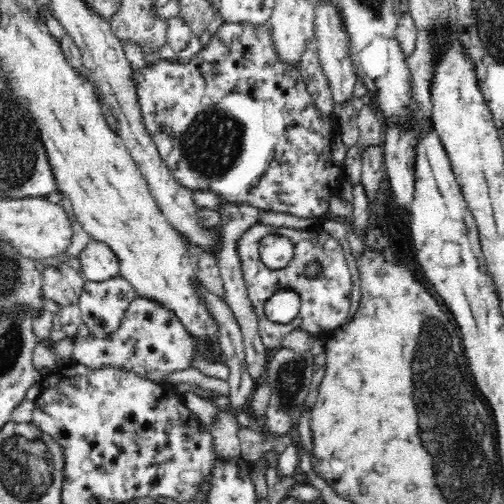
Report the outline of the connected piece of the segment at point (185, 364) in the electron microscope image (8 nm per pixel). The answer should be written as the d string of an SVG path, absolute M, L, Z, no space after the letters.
M136 295L130 302L120 326L112 332L96 338L92 334L88 336L74 335L74 355L73 363L95 368L114 368L118 370L130 371L134 374L151 380L156 384L163 384L170 380L177 371L187 371L194 366L196 358L208 360L210 362L222 362L221 352L216 344L200 341L194 337L179 317L168 308L165 308L159 301L151 297Z

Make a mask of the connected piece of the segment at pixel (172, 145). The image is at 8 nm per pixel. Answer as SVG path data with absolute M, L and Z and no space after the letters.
M226 21L216 34L211 36L210 42L200 49L193 61L181 63L178 60L159 58L140 70L137 80L137 97L140 103L144 124L152 140L158 147L162 160L170 167L176 180L187 189L214 191L222 200L233 203L244 203L267 211L290 213L299 217L320 217L328 212L328 200L338 193L344 184L344 158L346 158L346 144L340 139L340 150L336 150L336 121L333 114L322 115L316 107L310 91L308 91L305 76L300 73L298 64L288 63L280 56L272 39L272 27L269 22L260 24L250 21Z

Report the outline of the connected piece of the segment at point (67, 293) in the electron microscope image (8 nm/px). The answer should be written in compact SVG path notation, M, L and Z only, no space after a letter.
M68 261L57 266L44 266L41 276L43 297L60 306L78 304L86 280Z

